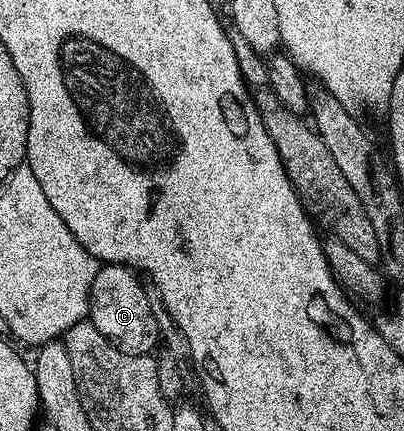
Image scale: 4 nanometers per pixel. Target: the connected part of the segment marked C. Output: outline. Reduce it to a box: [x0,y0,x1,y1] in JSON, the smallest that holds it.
[88,263,158,355]

